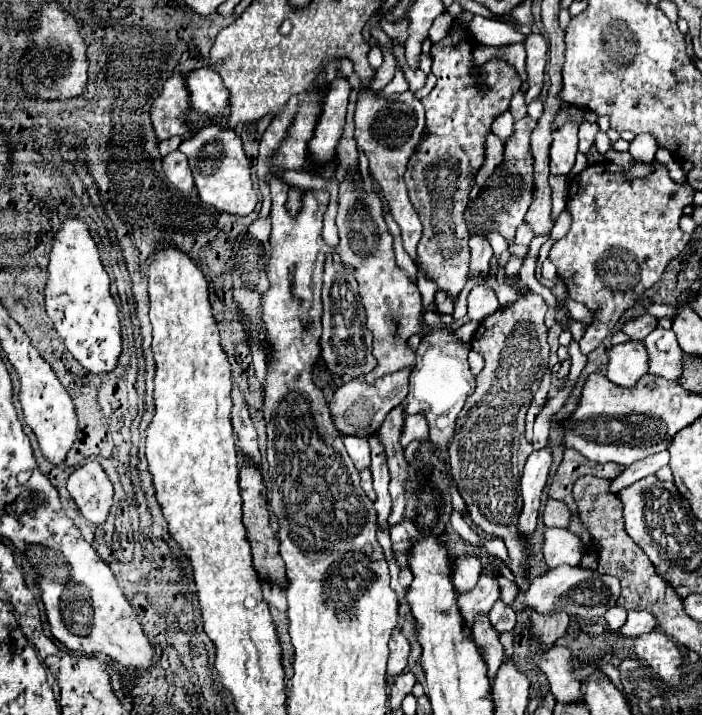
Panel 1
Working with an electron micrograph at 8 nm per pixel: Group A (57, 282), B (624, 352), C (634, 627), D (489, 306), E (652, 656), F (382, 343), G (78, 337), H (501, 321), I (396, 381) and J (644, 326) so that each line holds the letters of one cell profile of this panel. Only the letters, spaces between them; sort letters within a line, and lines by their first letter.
A G
B
C
D
E
F
H
I
J

